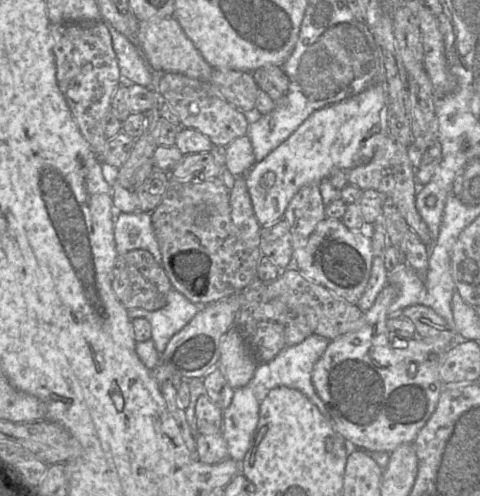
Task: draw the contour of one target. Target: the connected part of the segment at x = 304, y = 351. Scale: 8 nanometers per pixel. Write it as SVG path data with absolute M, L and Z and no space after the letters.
M311 334L303 342L286 346L270 362L258 364L252 379L243 387L235 389L230 405L223 410L222 434L227 442L229 455L241 462L254 443L259 421L260 404L275 387L288 386L304 393L319 409L327 421L335 428L335 422L312 382L312 370L329 344L329 340L320 335Z

